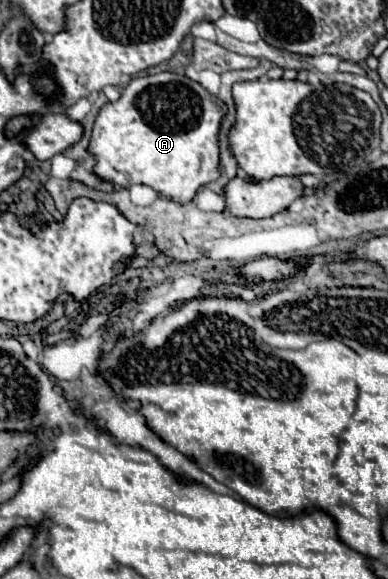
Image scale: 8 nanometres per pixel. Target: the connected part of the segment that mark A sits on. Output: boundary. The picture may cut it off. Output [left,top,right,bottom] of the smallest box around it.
[89,73,227,203]

